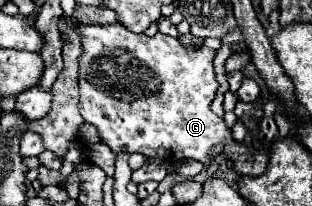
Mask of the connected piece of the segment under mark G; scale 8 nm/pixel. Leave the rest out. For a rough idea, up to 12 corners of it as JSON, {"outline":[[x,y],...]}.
{"outline":[[83,25],[79,111],[115,153],[197,159],[263,149],[209,103],[215,51]]}

